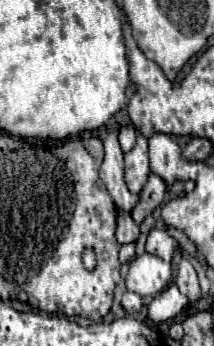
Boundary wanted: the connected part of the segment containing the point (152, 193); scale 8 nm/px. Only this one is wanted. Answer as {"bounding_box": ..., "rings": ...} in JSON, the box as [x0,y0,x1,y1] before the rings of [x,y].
{"bounding_box":[130,174,166,222],"rings":[[[150,174],[146,186],[142,188],[142,192],[140,192],[140,196],[138,196],[138,204],[136,204],[136,206],[132,208],[132,212],[130,212],[132,218],[134,218],[136,222],[142,222],[146,216],[140,216],[140,208],[152,212],[154,208],[158,208],[158,206],[162,204],[164,192],[166,192],[164,180],[162,180],[160,176],[156,176],[156,174]]]}

